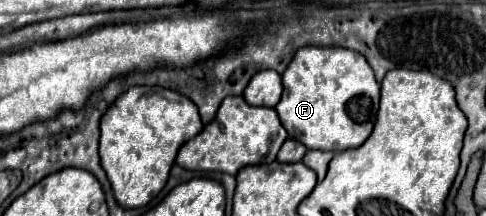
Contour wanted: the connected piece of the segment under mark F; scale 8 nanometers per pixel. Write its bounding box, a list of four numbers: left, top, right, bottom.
[275,46,379,152]

